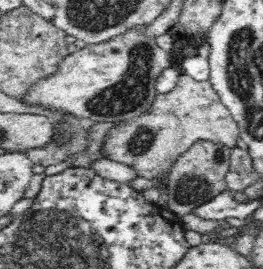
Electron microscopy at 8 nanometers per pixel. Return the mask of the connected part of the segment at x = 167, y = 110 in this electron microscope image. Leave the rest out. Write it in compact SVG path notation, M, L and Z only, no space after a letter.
M182 73L178 79L178 85L176 85L174 91L156 95L150 111L144 116L138 116L130 122L120 121L115 126L106 130L104 143L101 148L104 157L108 157L111 161L124 163L126 166L136 168L140 177L152 180L153 185L151 187L160 191L160 199L158 199L157 204L163 207L167 207L169 199L167 182L165 182L168 179L169 170L176 162L176 159L182 153L188 151L188 148L193 143L200 140L210 141L232 149L238 145L238 139L241 138L237 122L232 117L229 109L221 102L220 96L218 96L210 81L196 81L193 77Z

